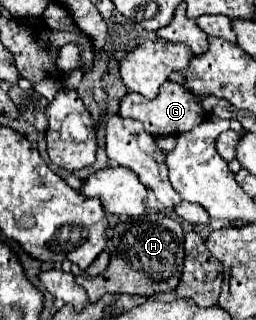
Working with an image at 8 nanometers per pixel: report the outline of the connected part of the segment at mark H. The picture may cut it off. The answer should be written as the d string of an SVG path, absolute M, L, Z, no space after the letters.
M144 214L136 220L118 222L110 242L112 248L108 268L96 278L76 278L76 282L86 288L88 302L100 300L106 292L152 296L178 288L184 262L184 232L178 220L162 214Z

